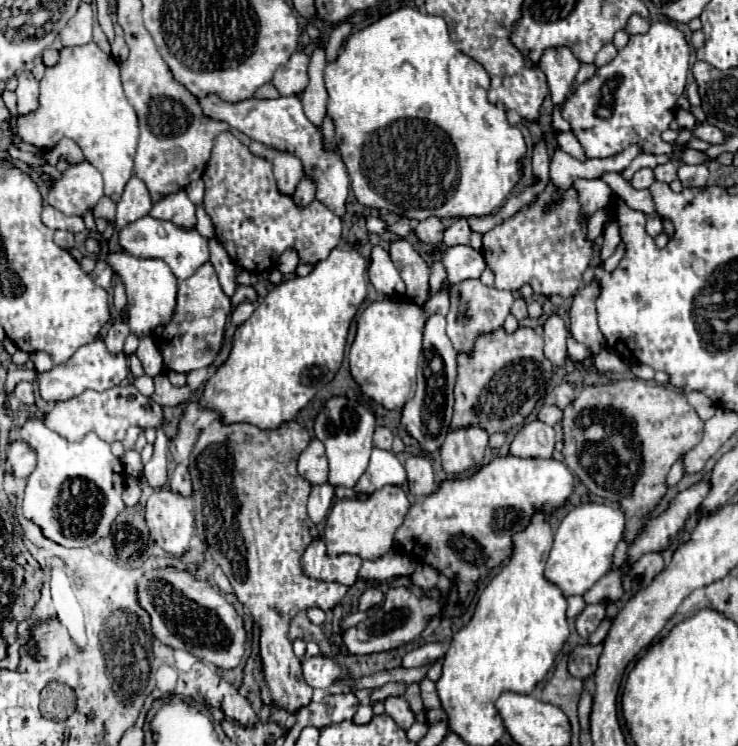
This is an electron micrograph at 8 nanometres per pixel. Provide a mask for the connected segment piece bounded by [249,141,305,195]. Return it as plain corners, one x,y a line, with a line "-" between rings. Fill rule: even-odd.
251,141
249,151
255,153
255,155
261,155
261,157
267,157
273,163
277,187
279,187
279,191
283,195
293,195
295,193
295,187
299,185
299,181
305,175
303,173
303,165
295,155
273,151
273,149
265,147
263,143
257,143
257,141

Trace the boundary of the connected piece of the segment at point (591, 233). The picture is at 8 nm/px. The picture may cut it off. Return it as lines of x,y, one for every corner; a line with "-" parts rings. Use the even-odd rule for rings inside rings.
603,209
597,211
597,213
589,219
589,223
587,223
587,239
589,239
589,241
595,241
595,239
603,233
605,221
607,221
607,213
605,213

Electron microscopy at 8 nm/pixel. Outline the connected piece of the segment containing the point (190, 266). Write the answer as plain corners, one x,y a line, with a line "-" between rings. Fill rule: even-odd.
141,217
119,232
119,245
123,251
141,259
163,259
177,279
187,279
209,259
209,239
197,233
197,229
181,229
169,221
159,221
153,217

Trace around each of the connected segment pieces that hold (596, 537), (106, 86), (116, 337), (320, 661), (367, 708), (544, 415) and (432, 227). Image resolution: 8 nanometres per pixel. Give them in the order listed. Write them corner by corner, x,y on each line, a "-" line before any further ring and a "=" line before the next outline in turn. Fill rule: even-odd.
601,503
579,505
567,513
555,531
553,547
545,567
545,579
557,585
563,597
585,595
613,565
613,551
623,537
625,515
619,509
=
95,43
61,47
59,55
59,63
49,67
41,79
39,109
17,119
19,135
25,143
39,149
51,149
63,137
73,139
81,147
85,159
101,171
105,195
117,203
133,173
133,157
139,139
137,113
123,93
119,65
=
117,317
117,321
109,327
109,333
105,337
105,345
111,355
123,353
123,343
125,343
127,335
129,335
129,327
125,323
121,323
121,317
=
317,655
317,657
311,657
311,659
303,661
305,681
313,689
329,689
335,681
339,681
343,671
345,669
333,657
=
359,705
357,713
355,713
355,717
353,717
353,723
357,723
357,725
365,725
365,723
371,721
371,717
373,717
373,709
371,709
371,705
=
543,405
539,409
539,421
547,423
547,425
555,425
561,419
563,419
563,411
559,407
555,407
555,405
=
427,217
425,221
419,221
415,225
415,235
427,245
441,245
443,231
445,231
445,225
437,217

